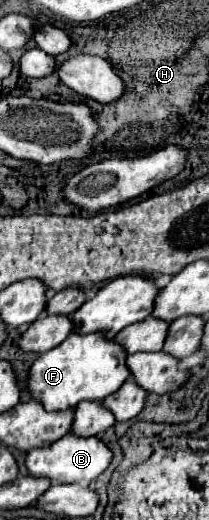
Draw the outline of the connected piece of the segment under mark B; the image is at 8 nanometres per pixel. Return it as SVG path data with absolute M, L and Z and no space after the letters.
M67 434L61 440L57 440L57 444L51 444L49 448L27 452L25 466L29 476L35 476L35 478L49 478L51 482L57 482L57 484L89 484L109 466L111 458L113 458L111 450L99 438L95 436L75 438Z

